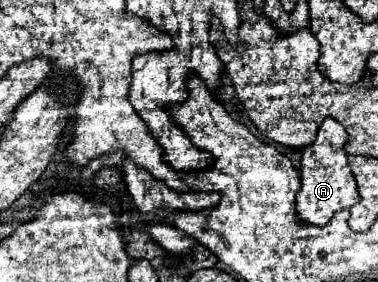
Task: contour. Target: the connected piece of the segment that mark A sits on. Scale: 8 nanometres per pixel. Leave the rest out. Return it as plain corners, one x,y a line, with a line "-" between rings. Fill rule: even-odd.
325,118
323,124
319,126
317,140
315,144
307,146
303,150
301,158
301,190
297,192
297,216
313,226
325,226
331,216
343,208
351,208
361,200
357,192
357,184
353,180
351,168
347,164
347,152
345,152
345,128
333,120

